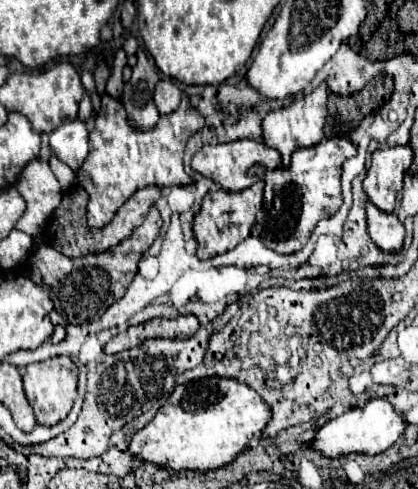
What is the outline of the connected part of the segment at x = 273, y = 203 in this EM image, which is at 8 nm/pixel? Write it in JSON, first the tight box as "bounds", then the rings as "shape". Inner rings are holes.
{"bounds":[250,137,356,255],"shape":[[[332,137],[308,149],[298,149],[292,155],[288,169],[268,171],[262,165],[254,165],[250,171],[266,183],[262,211],[256,217],[260,239],[264,245],[280,255],[300,251],[316,223],[324,217],[332,217],[342,205],[340,193],[340,169],[348,157],[356,155],[356,147],[344,137]]]}

